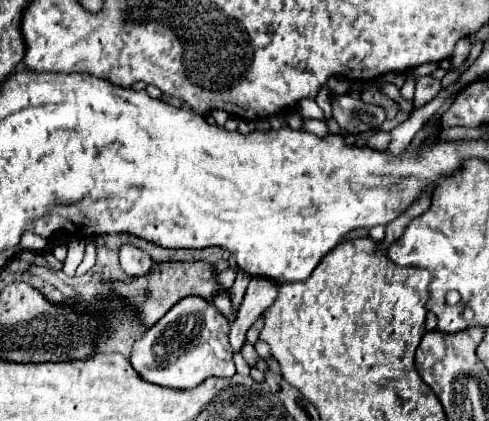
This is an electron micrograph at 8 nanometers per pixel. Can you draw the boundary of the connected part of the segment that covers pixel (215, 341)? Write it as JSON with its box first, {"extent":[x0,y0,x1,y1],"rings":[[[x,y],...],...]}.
{"extent":[129,297,235,389],"rings":[[[185,297],[133,343],[129,363],[141,379],[175,389],[193,389],[207,377],[231,377],[235,363],[229,345],[229,321],[211,301]]]}

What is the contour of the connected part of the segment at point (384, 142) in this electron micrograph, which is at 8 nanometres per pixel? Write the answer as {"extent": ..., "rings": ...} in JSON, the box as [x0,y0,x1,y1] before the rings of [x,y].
{"extent":[366,131,390,150],"rings":[[[381,131],[369,138],[366,142],[366,146],[377,150],[384,150],[389,146],[390,142],[390,133]]]}

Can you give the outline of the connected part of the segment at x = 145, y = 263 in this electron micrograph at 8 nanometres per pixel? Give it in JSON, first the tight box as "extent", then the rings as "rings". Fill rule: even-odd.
{"extent":[119,245,155,277],"rings":[[[123,245],[123,249],[119,249],[119,259],[121,259],[123,271],[129,277],[147,275],[151,271],[151,267],[155,265],[151,255],[147,255],[145,251],[141,251],[137,247],[131,247],[131,245]]]}

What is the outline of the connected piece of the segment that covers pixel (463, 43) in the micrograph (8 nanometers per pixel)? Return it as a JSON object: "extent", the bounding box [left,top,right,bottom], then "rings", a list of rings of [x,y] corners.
{"extent":[450,38,472,69],"rings":[[[467,38],[461,39],[456,43],[455,49],[450,58],[451,64],[453,65],[451,69],[459,69],[459,67],[461,67],[461,65],[466,62],[467,57],[470,54],[471,48],[472,45],[470,41],[467,40]]]}

